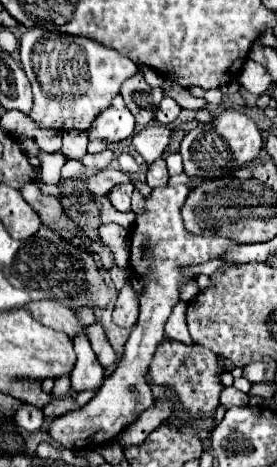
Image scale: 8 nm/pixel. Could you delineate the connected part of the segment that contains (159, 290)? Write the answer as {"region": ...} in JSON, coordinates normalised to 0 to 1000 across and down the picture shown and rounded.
{"region":[[[661,394],[552,403],[552,411],[523,424],[523,450],[502,454],[487,467],[487,484],[473,497],[466,570],[516,604],[502,690],[473,707],[437,775],[379,809],[343,852],[314,861],[300,874],[199,895],[191,908],[177,912],[184,938],[249,964],[264,959],[336,964],[394,942],[415,942],[531,874],[552,869],[560,852],[523,809],[531,779],[545,775],[545,754],[560,754],[560,737],[574,737],[574,728],[596,724],[588,698],[625,655],[653,638],[653,612],[697,600],[697,591],[668,587],[668,574],[755,561],[769,552],[798,552],[848,522],[841,514],[805,510],[791,501],[711,505],[668,488],[653,467],[653,441],[675,428],[675,415],[682,415],[682,403]]]}

